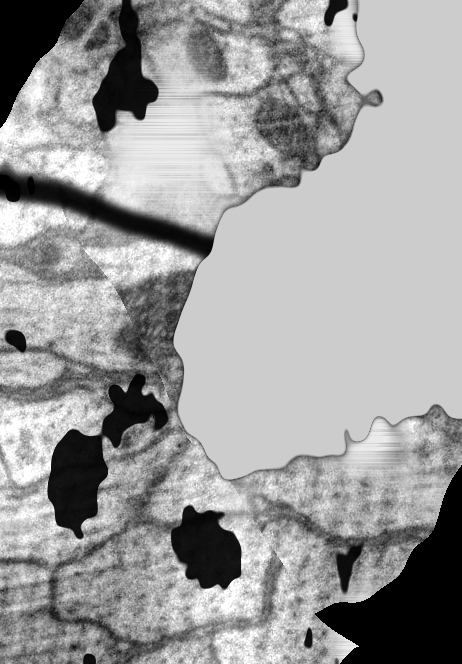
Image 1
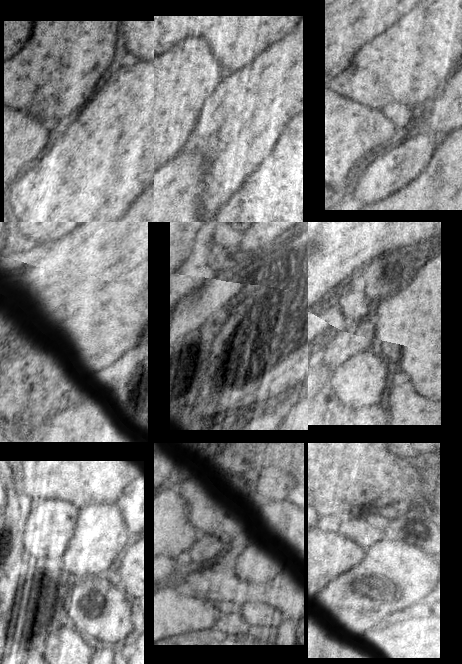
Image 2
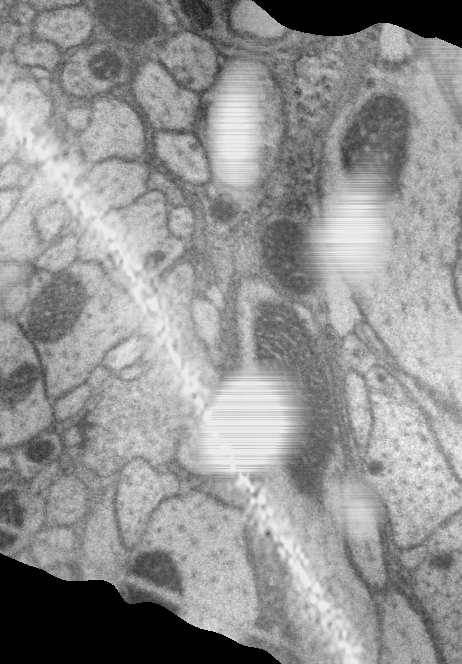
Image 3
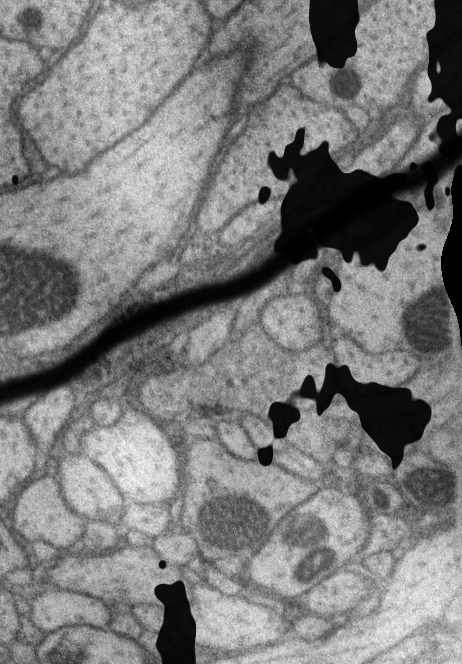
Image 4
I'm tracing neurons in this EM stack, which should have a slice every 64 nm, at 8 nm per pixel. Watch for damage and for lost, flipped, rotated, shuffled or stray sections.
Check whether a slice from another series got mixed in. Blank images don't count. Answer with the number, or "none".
none

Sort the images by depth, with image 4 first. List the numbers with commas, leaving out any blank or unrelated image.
4, 3, 2, 1

